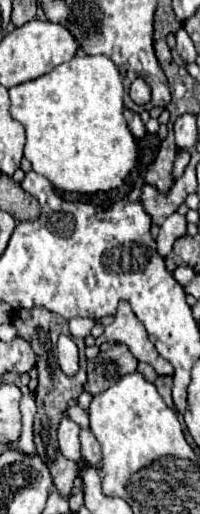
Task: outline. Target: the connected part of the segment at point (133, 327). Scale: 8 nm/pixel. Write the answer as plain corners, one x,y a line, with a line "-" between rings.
120,301
114,321
96,339
96,345
104,343
104,341
128,345
128,349
132,351
132,355
138,361
150,363
156,369
158,375
172,375
174,373
172,365
156,353
156,347
148,339
146,327
138,321
138,317
134,315
134,311
132,311
132,307
130,307
128,301

